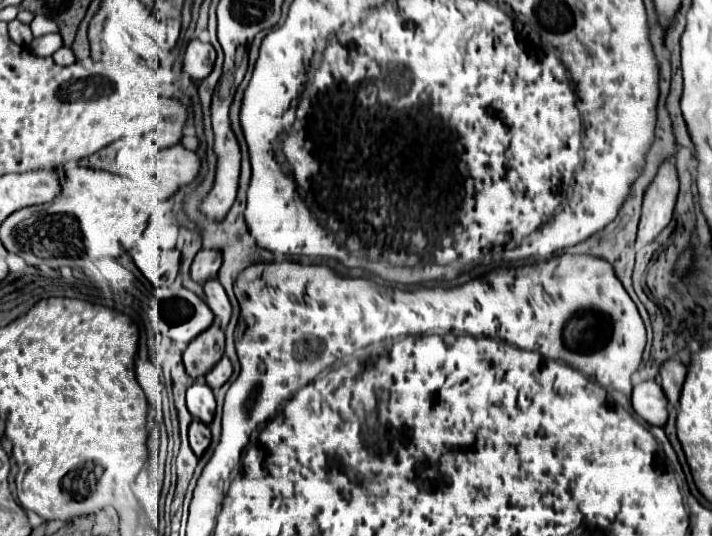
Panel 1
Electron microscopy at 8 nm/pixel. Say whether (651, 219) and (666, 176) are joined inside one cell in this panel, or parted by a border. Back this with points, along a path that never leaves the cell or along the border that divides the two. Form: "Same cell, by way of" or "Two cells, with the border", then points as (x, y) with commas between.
Same cell, by way of (659, 198)

